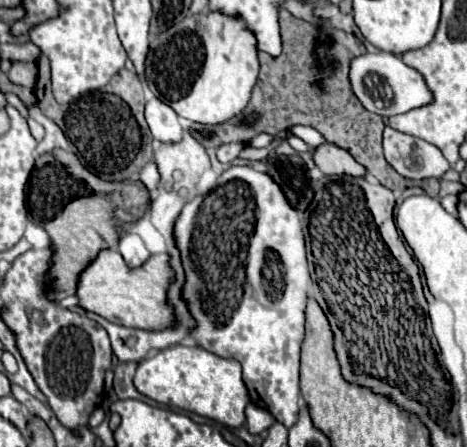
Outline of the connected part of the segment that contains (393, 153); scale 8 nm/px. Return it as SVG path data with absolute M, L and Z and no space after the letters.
M385 127L383 149L389 165L409 179L441 179L443 173L451 167L435 145L413 135L399 133L391 127Z

